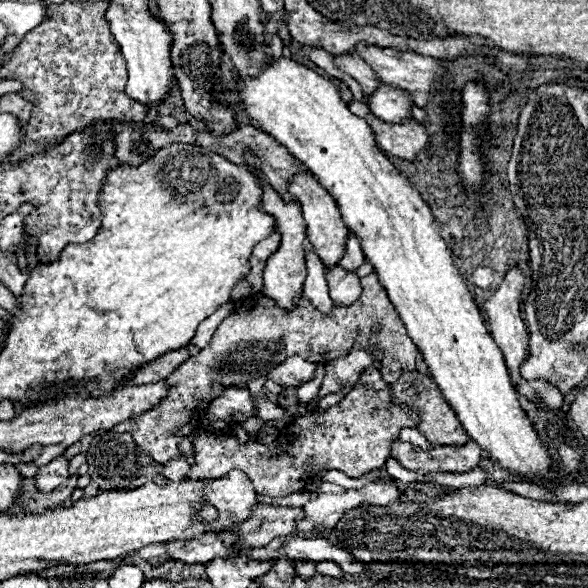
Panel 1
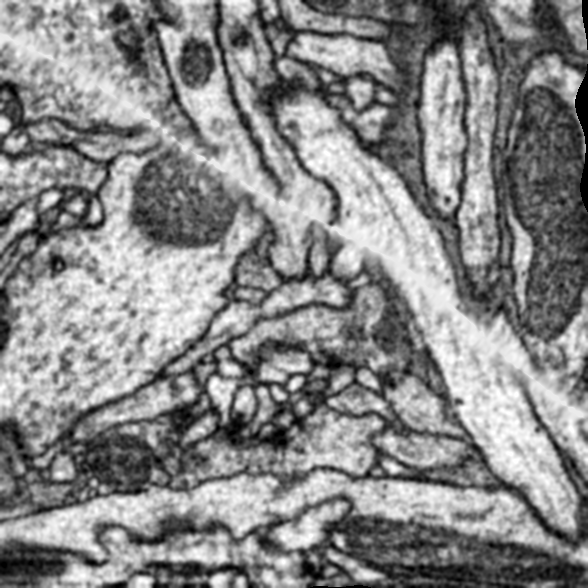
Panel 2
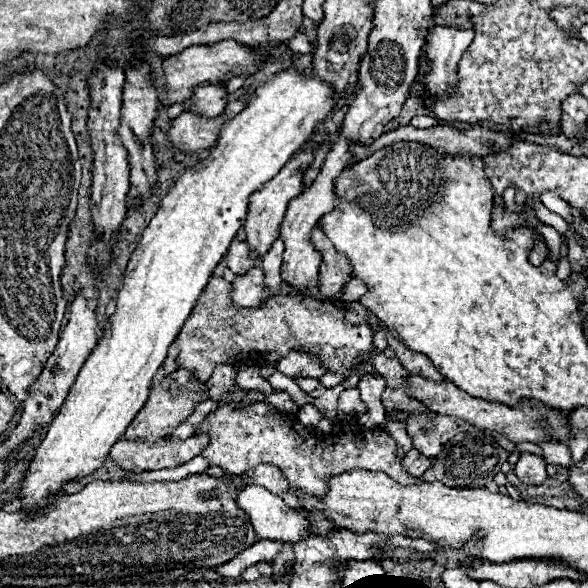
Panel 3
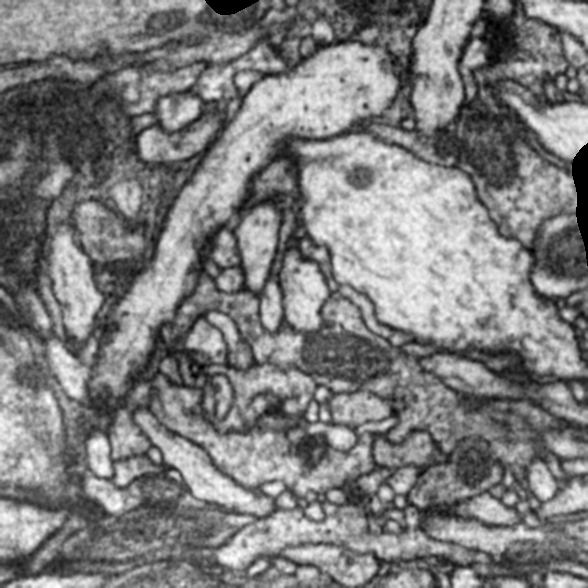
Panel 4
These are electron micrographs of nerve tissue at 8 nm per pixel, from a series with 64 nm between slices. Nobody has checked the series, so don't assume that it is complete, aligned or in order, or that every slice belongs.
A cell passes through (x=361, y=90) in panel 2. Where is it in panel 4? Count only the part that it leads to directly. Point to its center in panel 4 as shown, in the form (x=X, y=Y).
(x=176, y=112)

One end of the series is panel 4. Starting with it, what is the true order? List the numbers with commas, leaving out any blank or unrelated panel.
4, 1, 3, 2

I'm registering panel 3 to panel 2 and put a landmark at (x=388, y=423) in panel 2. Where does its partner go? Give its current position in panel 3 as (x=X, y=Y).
(x=205, y=419)

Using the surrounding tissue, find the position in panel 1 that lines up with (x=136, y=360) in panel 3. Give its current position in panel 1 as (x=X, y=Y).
(x=451, y=360)

